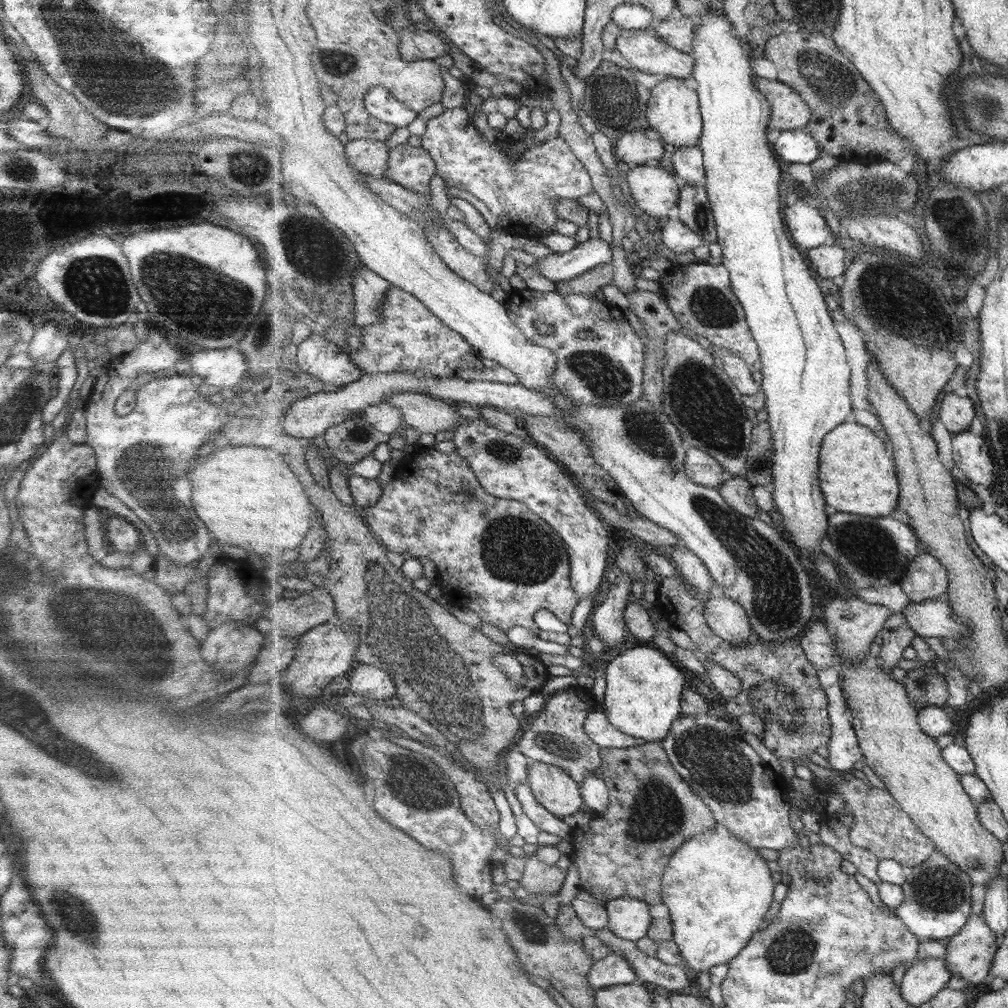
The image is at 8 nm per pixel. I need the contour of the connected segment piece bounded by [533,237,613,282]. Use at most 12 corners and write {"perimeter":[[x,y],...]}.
{"perimeter":[[592,237],[569,252],[537,259],[550,281],[569,280],[613,260],[613,246]]}

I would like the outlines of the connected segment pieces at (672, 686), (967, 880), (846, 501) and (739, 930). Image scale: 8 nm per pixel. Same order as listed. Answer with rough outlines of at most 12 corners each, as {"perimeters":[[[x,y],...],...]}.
{"perimeters":[[[650,643],[616,654],[602,706],[625,734],[665,739],[689,674]],[[943,851],[907,871],[896,914],[921,940],[971,918],[972,878]],[[857,421],[826,436],[818,473],[839,512],[889,516],[887,444]],[[724,824],[662,878],[674,941],[698,973],[764,927],[775,880]]]}

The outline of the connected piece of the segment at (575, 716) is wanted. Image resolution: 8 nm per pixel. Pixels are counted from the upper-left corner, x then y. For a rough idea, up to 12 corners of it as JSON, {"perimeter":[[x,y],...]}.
{"perimeter":[[574,691],[524,716],[518,749],[579,783],[603,773],[584,728],[593,706]]}

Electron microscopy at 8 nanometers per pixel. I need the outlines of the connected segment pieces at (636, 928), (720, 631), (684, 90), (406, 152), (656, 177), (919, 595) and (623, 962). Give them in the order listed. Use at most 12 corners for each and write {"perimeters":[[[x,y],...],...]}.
{"perimeters":[[[633,897],[606,902],[609,926],[638,941],[651,928],[651,905]],[[727,596],[704,601],[707,624],[733,645],[748,644],[754,626]],[[669,76],[652,88],[647,118],[674,148],[697,147],[697,90]],[[400,144],[387,177],[425,199],[437,163],[429,151]],[[631,167],[638,208],[668,220],[681,189],[665,168]],[[926,552],[900,586],[912,602],[946,597],[947,567]],[[626,956],[594,962],[588,983],[599,990],[638,981]]]}

